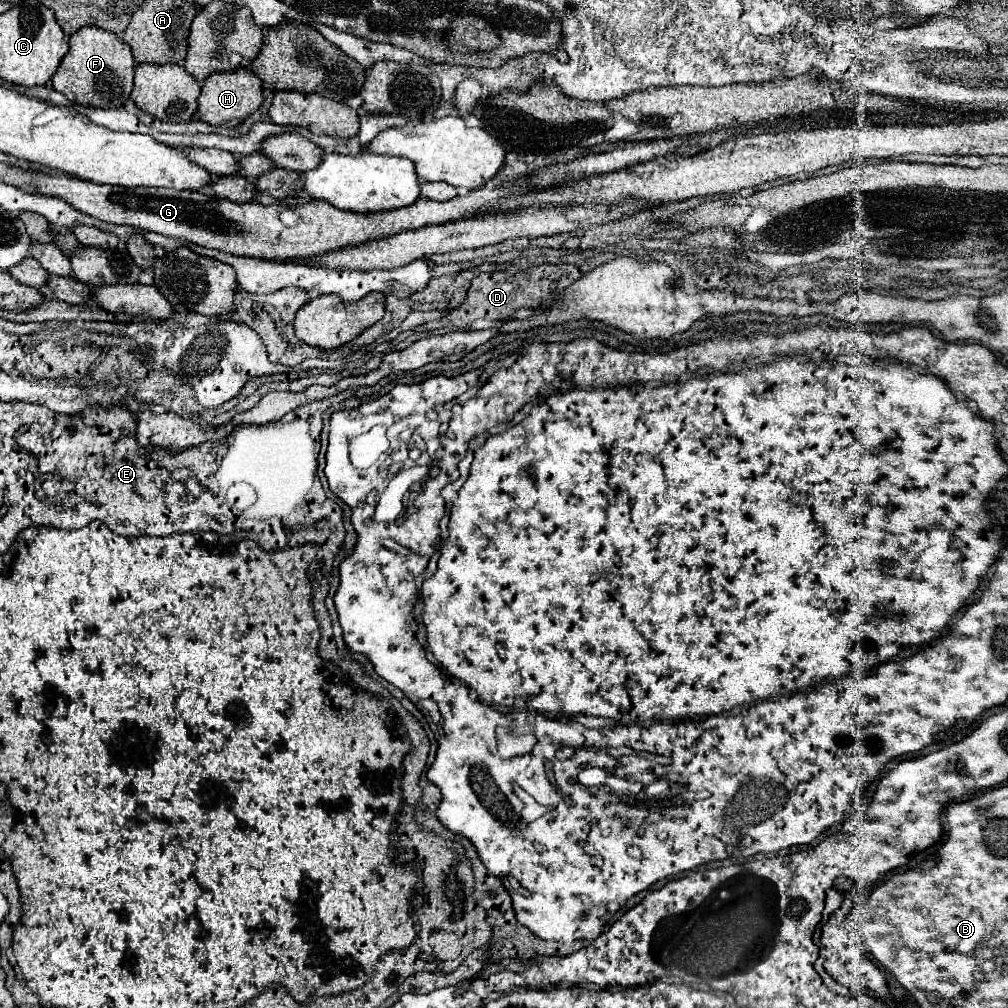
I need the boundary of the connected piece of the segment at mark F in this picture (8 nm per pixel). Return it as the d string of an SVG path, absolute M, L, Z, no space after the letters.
M84 26L70 36L70 50L64 56L58 72L52 78L52 88L64 94L70 102L86 108L122 108L132 92L136 60L116 34L94 26Z

